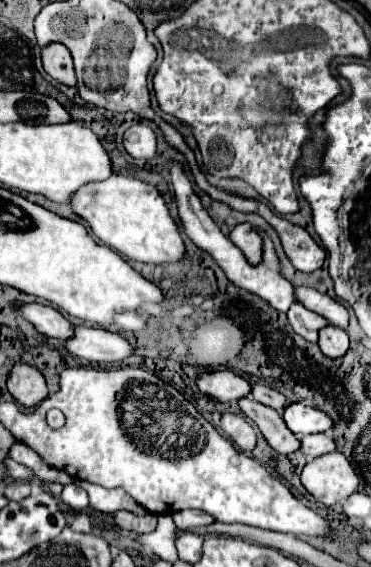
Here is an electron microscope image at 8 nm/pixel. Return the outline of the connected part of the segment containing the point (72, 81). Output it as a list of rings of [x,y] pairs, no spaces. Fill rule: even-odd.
[[[52,43],[48,47],[42,49],[42,65],[44,65],[44,71],[68,85],[68,87],[74,87],[76,85],[76,77],[74,77],[74,67],[72,67],[72,55],[68,53],[68,49],[60,43]]]

